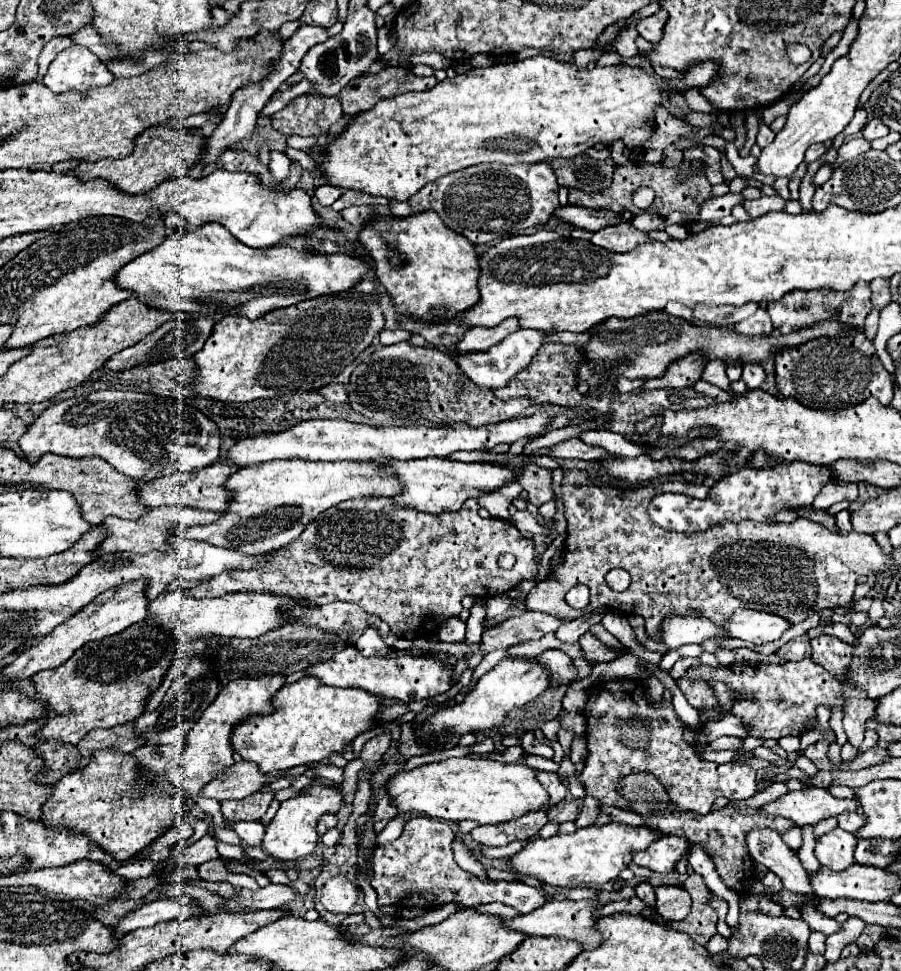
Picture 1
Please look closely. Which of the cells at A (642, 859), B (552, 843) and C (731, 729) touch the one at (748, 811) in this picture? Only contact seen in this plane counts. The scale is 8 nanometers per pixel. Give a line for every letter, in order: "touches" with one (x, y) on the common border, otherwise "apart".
A: touches (679, 836)
B: touches (653, 829)
C: apart

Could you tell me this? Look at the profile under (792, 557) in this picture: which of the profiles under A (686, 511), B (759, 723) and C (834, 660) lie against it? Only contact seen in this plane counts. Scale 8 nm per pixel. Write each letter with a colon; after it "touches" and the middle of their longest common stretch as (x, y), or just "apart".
A: touches (695, 498)
B: apart
C: apart

